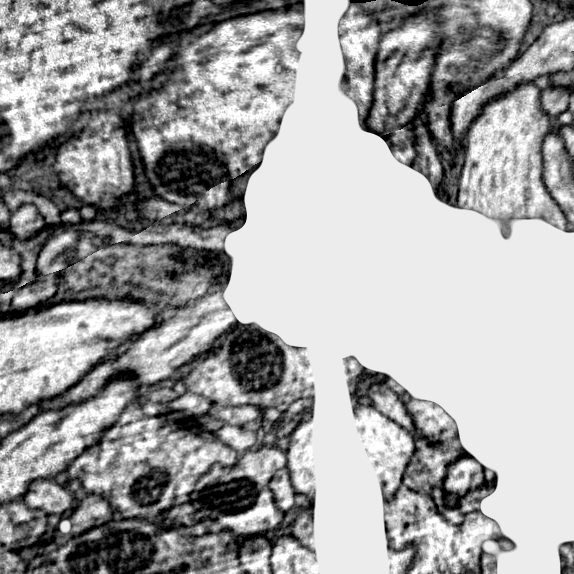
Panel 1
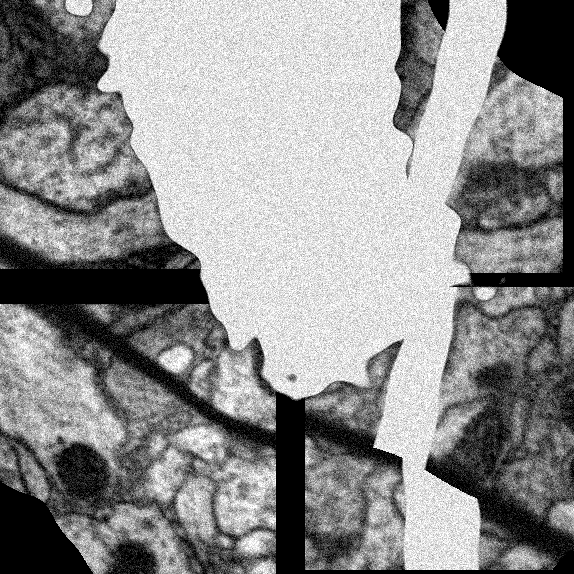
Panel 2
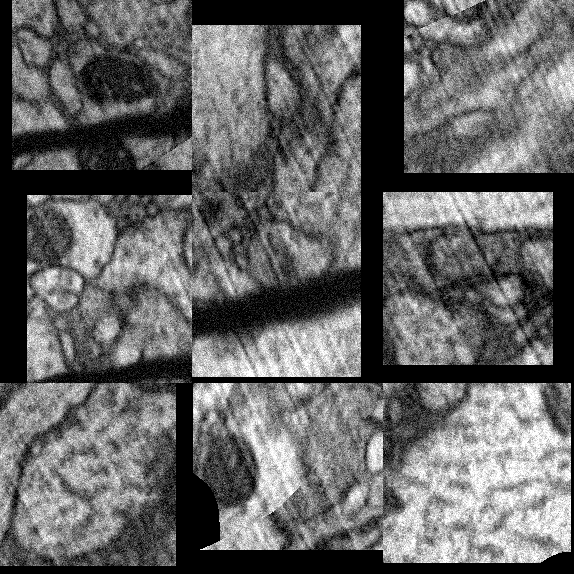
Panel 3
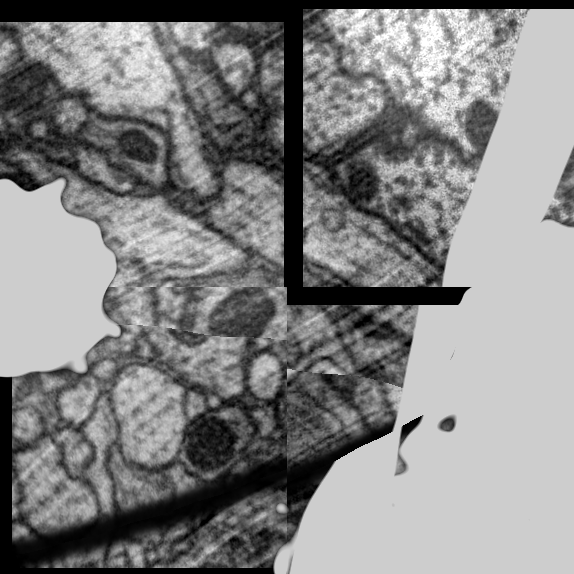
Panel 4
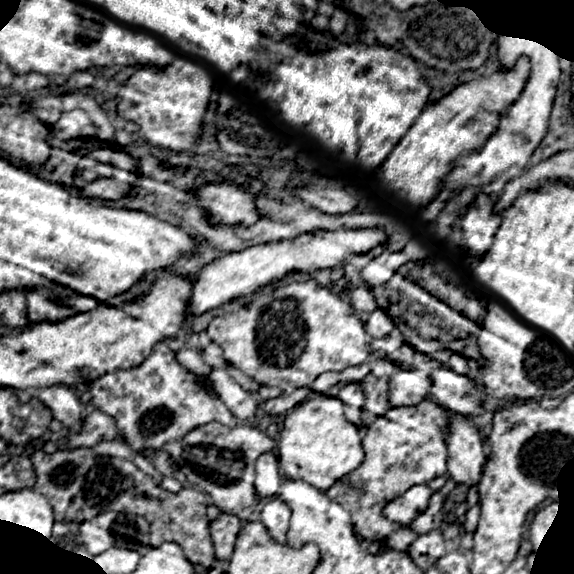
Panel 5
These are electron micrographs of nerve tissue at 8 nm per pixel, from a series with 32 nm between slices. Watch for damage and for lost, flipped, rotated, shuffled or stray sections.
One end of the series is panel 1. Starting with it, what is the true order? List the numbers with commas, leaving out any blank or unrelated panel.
1, 5, 3, 2, 4

